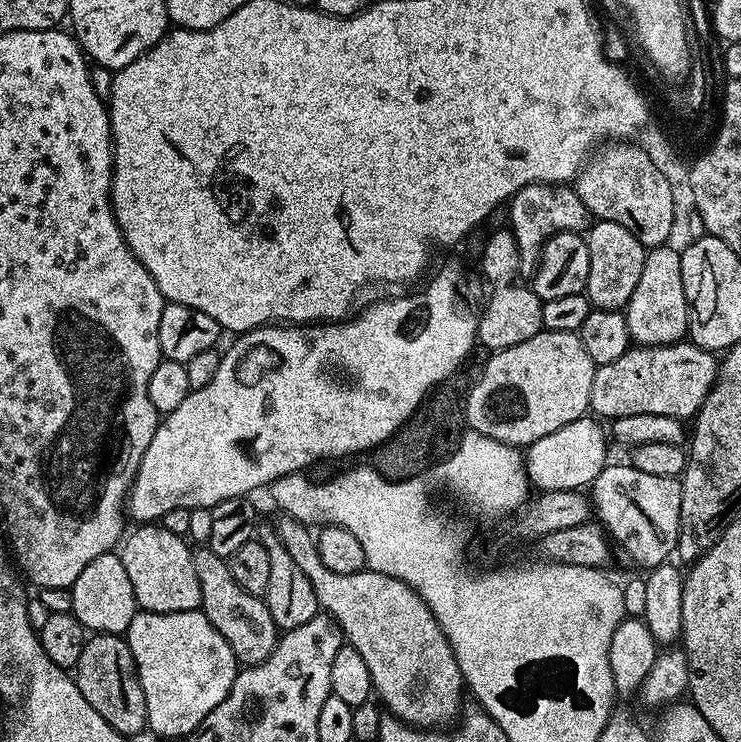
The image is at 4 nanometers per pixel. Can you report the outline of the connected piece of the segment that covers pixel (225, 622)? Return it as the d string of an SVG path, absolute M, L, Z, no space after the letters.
M201 546L200 549L197 547L192 556L202 593L200 610L206 614L210 624L226 638L241 665L260 664L273 652L280 637L268 605L261 597L250 594L234 581L225 557L214 554L207 546Z

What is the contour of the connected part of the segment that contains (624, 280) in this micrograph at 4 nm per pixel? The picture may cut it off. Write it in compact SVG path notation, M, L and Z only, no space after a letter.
M596 220L587 229L586 239L590 250L590 278L586 295L593 309L605 308L608 312L627 309L630 298L634 294L634 286L638 286L638 278L642 278L642 266L646 249L626 226L618 226L618 222Z

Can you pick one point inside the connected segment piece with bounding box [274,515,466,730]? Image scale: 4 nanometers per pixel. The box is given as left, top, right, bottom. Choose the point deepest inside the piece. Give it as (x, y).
(412, 666)

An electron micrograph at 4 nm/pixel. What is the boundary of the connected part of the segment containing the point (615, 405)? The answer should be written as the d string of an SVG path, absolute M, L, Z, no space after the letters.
M691 342L632 346L622 358L597 367L588 407L593 417L608 422L630 414L666 414L688 422L704 404L717 371L717 357Z

